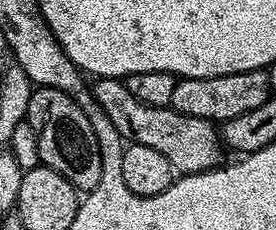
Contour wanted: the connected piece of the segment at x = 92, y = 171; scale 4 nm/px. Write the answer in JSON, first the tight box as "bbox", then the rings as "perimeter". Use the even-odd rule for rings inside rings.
{"bbox":[25,86,103,192],"perimeter":[[[55,86],[32,89],[25,119],[37,136],[39,161],[53,172],[65,176],[80,192],[92,190],[103,175],[99,141],[85,116],[85,112],[65,92]]]}

